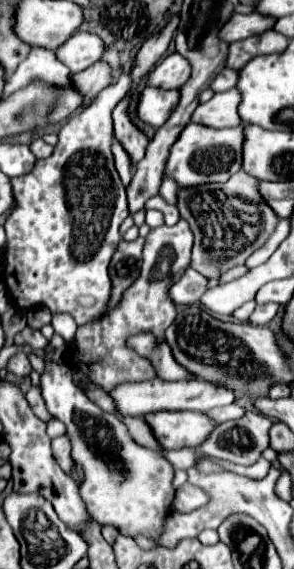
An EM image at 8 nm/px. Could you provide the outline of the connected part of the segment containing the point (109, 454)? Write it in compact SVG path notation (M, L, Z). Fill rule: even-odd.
M46 361L46 373L42 375L42 397L46 403L46 409L52 413L52 417L60 419L66 425L66 435L72 443L72 457L78 459L78 465L84 471L84 481L80 485L80 495L86 503L86 509L94 521L100 525L112 525L118 529L120 535L126 537L148 537L152 541L158 541L164 533L166 517L170 515L170 507L174 501L174 467L172 463L160 455L158 451L146 449L138 445L130 433L126 431L126 425L122 423L120 415L102 411L96 403L92 403L74 383L72 383L72 371L70 367L60 367L58 363Z

